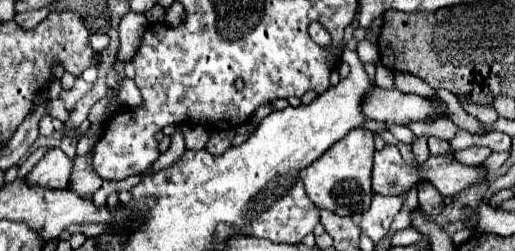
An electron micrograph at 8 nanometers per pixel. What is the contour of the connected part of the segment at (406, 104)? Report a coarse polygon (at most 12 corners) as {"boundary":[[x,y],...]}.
{"boundary":[[381,88],[365,116],[385,124],[449,118],[441,98]]}

